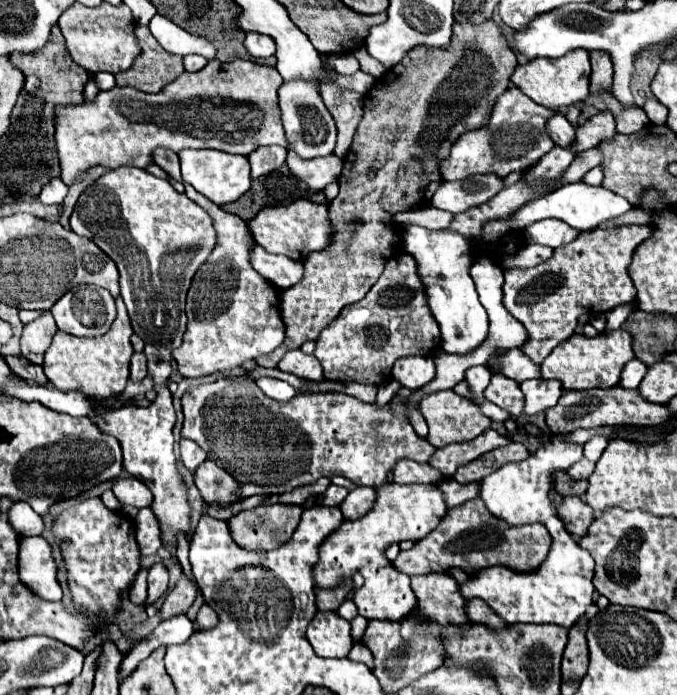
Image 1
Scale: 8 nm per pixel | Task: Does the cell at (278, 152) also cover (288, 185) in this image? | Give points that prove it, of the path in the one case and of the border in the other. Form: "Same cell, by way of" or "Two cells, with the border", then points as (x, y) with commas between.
Two cells, with the border (253, 178), (260, 178), (262, 175), (267, 175), (269, 172), (275, 171), (277, 168), (280, 168), (282, 167), (282, 165), (286, 164)

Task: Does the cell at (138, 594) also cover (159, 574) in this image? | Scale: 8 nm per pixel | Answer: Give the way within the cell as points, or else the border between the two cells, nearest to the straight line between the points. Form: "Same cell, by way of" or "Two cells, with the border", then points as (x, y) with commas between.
Two cells, with the border (145, 605), (148, 598), (148, 570)

